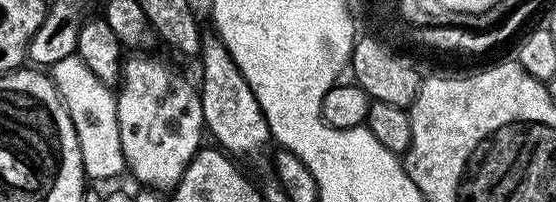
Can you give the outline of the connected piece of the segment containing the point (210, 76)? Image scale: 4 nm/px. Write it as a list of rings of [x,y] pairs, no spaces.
[[[216,33],[202,34],[199,62],[203,121],[206,132],[210,136],[213,134],[212,142],[234,160],[249,159],[253,167],[268,168],[271,163],[269,147],[273,143],[273,134],[269,131],[267,117],[263,117],[263,109],[259,109],[259,101],[255,101],[255,93],[251,93],[251,85],[247,85],[239,65],[235,65],[231,53],[222,45]]]

